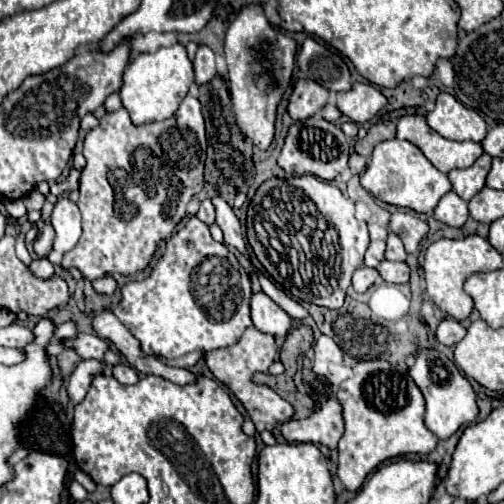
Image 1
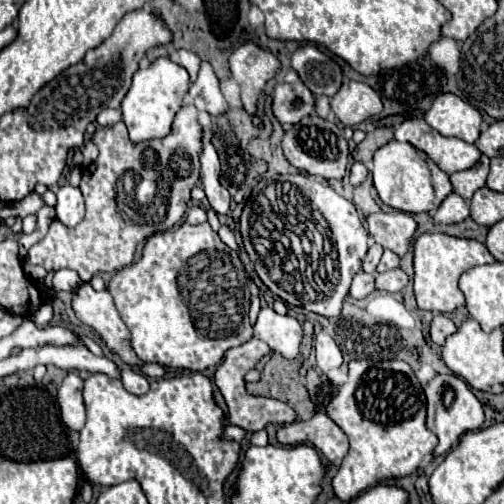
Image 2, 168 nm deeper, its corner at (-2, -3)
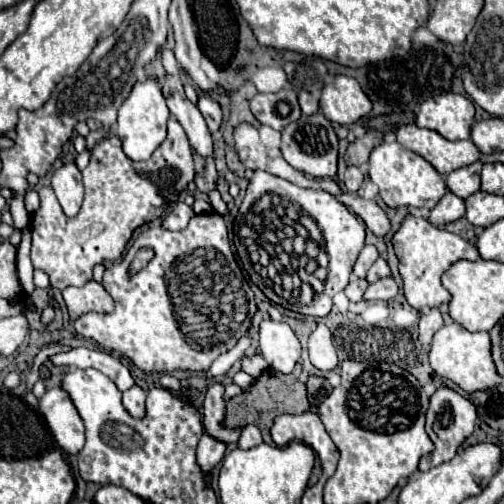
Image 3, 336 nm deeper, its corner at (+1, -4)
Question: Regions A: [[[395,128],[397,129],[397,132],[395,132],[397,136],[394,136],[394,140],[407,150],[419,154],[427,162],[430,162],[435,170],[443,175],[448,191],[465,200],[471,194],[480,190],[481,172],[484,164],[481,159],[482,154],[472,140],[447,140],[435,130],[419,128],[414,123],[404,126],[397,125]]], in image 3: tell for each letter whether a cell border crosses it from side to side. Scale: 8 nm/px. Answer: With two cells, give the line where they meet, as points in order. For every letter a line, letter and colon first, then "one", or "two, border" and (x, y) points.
A: two, border (480, 158), (469, 165), (453, 169), (444, 177)

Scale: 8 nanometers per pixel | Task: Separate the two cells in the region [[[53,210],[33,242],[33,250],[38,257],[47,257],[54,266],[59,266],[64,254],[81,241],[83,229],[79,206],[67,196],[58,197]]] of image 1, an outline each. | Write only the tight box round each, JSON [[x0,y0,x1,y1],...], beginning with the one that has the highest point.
[[47,196,83,266],[33,222,54,257]]

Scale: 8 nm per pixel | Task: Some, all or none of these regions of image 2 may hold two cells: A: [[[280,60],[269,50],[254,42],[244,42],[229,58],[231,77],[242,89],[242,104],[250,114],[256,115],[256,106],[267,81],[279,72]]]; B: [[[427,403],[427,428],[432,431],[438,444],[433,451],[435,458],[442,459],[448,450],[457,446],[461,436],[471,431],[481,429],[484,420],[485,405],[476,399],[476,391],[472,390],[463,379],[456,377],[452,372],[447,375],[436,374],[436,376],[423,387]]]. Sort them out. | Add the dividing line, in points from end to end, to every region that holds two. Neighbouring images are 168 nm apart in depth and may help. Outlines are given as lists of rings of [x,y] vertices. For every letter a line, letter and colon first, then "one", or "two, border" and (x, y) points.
A: one
B: one

